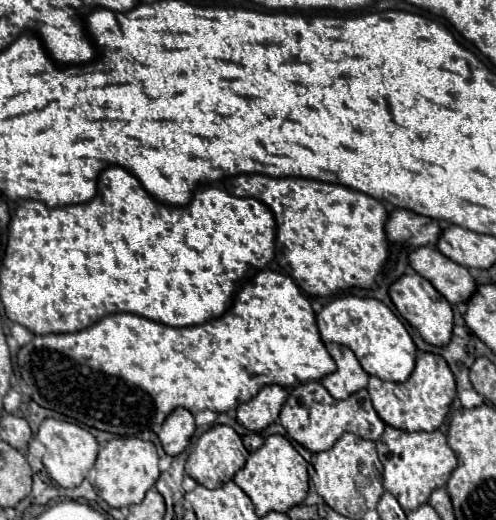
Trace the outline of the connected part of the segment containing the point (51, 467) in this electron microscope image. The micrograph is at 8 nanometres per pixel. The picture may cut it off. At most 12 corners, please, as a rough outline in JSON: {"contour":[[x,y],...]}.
{"contour":[[47,418],[37,437],[43,465],[61,487],[77,487],[99,445],[86,428]]}

